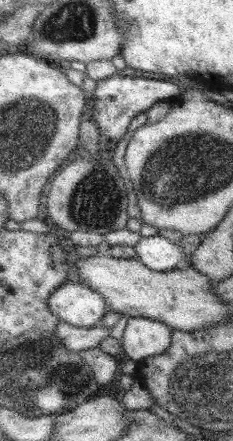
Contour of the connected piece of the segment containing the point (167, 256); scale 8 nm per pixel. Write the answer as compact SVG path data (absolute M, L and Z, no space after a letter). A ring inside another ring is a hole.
M158 234L140 237L132 250L134 258L150 270L166 272L184 267L184 252L179 242L174 243Z

